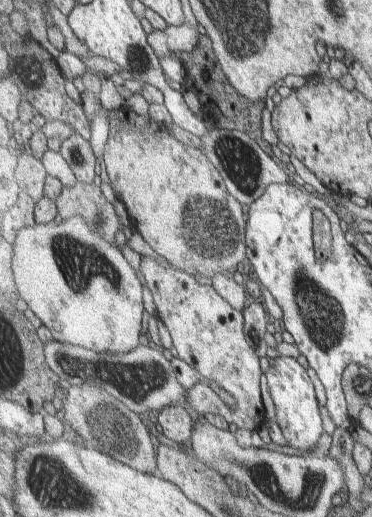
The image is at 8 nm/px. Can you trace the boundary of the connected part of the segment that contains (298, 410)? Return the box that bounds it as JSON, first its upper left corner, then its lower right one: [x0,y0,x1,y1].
[266,356,324,456]

